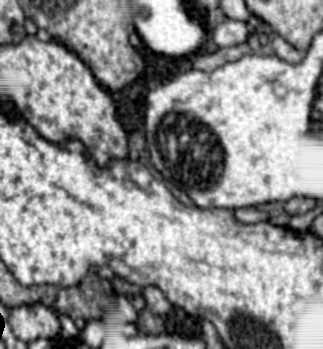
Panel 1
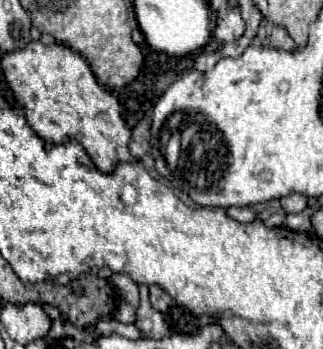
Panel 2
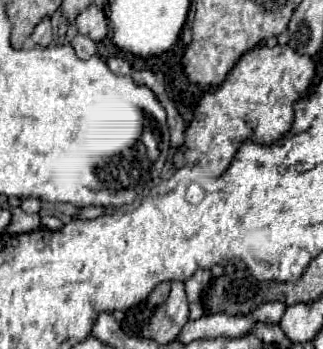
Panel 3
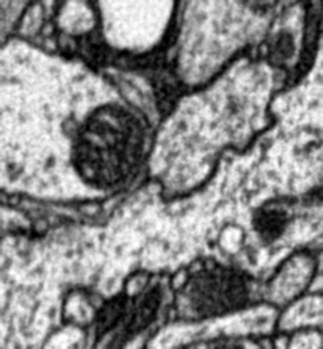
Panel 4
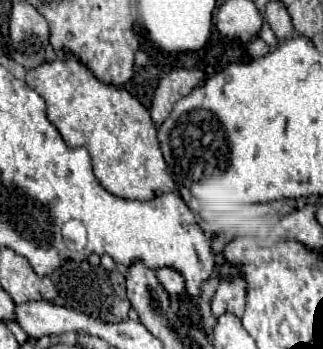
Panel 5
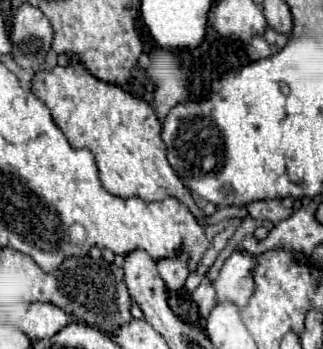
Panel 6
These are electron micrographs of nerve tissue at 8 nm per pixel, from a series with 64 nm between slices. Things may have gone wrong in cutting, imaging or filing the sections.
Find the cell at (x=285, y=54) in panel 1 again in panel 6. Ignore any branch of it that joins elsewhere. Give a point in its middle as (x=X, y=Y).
(x=276, y=9)

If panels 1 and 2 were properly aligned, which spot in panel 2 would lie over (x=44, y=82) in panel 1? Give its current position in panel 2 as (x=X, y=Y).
(x=43, y=83)

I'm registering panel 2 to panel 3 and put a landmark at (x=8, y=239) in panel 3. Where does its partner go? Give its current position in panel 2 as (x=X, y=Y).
(x=314, y=239)

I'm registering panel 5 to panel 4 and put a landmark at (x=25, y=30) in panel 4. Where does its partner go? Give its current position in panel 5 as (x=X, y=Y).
(x=285, y=34)

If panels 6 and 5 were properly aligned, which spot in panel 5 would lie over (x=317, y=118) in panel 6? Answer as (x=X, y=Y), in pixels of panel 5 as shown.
(x=319, y=119)

